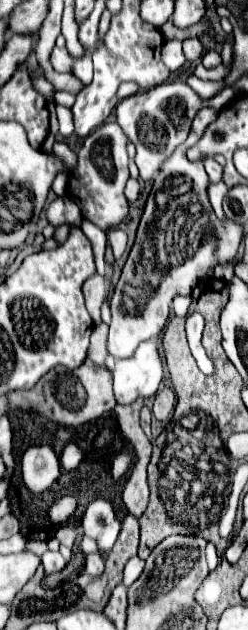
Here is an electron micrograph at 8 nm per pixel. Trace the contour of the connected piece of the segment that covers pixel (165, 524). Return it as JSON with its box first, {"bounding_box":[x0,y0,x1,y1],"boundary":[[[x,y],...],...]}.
{"bounding_box":[139,447,177,559],"boundary":[[[155,447],[153,455],[155,459],[151,459],[149,463],[149,487],[151,487],[151,503],[149,509],[145,511],[145,515],[139,519],[141,525],[141,545],[139,545],[139,557],[147,559],[151,549],[155,549],[163,539],[167,539],[169,535],[175,535],[177,525],[171,521],[171,517],[167,515],[167,509],[163,507],[161,499],[159,499],[159,455],[161,455],[161,447]]]}

